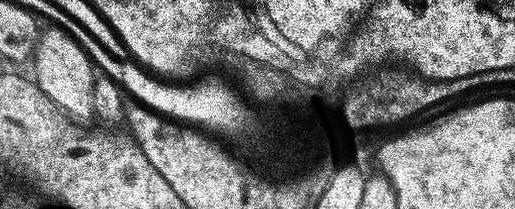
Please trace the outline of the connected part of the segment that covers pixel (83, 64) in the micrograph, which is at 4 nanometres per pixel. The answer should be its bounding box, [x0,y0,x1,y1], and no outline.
[32,25,96,121]

